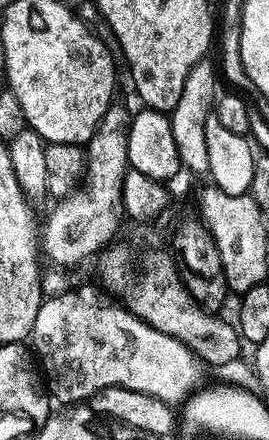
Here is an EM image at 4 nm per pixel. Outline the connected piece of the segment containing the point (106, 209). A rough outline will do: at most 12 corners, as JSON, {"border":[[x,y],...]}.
{"border":[[109,107],[82,182],[42,225],[42,251],[72,267],[125,222],[130,111]]}

